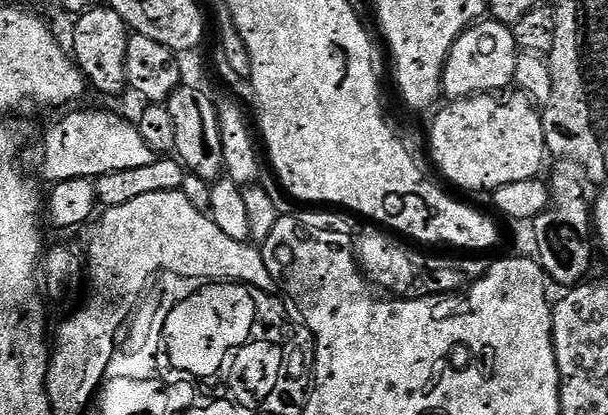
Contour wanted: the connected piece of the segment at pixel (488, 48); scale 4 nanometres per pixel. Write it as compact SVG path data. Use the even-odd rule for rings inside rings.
M492 17L474 23L458 37L447 57L441 78L442 96L452 101L504 92L501 90L513 83L518 50L510 24L499 23Z

